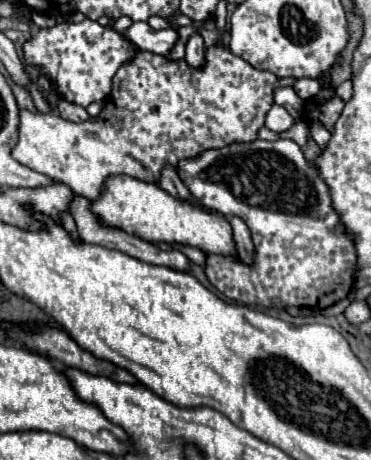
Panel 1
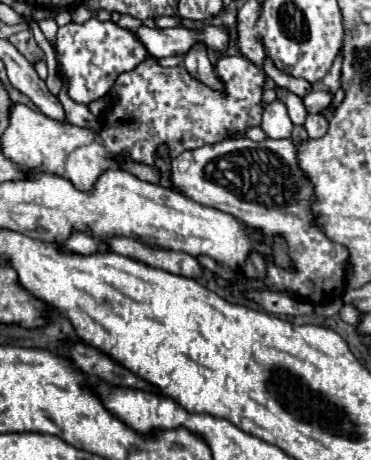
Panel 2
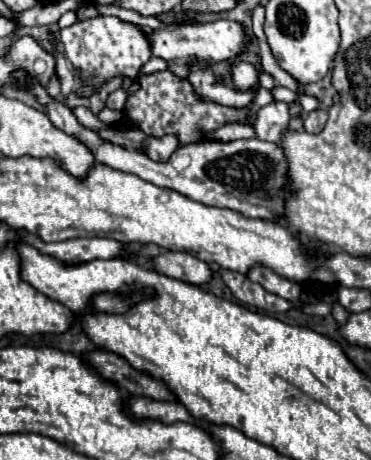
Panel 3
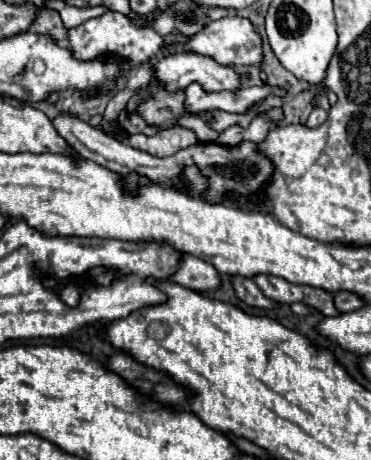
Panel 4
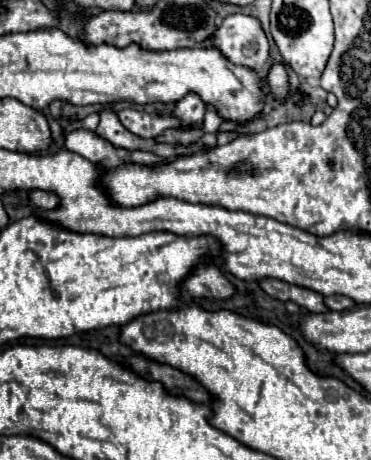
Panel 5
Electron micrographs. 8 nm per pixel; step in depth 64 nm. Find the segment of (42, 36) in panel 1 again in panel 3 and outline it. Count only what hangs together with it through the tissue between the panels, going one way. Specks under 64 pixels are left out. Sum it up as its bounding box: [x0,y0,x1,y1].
[60,16,152,96]

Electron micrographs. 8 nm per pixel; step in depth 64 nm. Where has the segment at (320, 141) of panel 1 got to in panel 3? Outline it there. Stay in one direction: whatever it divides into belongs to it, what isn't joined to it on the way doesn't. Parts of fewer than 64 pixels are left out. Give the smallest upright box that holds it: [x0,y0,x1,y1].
[304,110,328,132]

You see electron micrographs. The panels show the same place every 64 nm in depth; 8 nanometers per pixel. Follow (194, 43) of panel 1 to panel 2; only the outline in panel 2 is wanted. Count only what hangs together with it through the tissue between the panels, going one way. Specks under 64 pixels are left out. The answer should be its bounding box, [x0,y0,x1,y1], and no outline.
[184,48,224,94]

